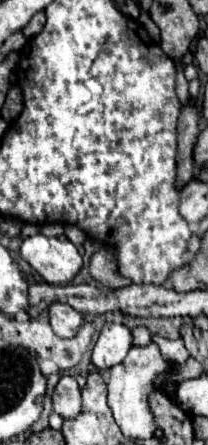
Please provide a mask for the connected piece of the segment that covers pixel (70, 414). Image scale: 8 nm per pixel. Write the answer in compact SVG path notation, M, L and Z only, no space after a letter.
M70 376L60 378L58 386L54 388L52 404L54 404L54 412L66 420L78 416L78 412L80 412L80 388L78 388L74 378L70 378Z

